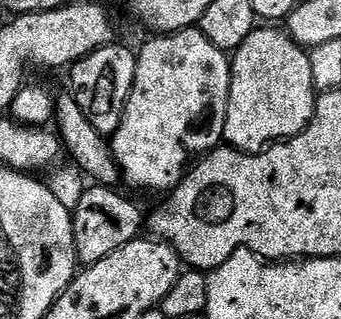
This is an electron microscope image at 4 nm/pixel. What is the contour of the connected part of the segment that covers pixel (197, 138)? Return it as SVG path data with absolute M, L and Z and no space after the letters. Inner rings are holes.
M198 28L181 30L172 36L154 36L151 39L151 42L142 51L140 49L137 51L138 63L136 64L136 76L132 84L132 92L128 96L128 104L124 108L124 116L120 120L120 128L109 139L109 143L114 153L116 164L122 170L122 177L127 183L130 181L132 185L139 186L142 190L166 190L165 192L172 192L190 173L190 168L195 162L209 154L210 151L219 149L223 145L222 133L224 132L226 113L228 112L232 62L228 57L227 51L216 48L216 44L212 44L212 40L208 40L208 36L204 36L201 29Z

